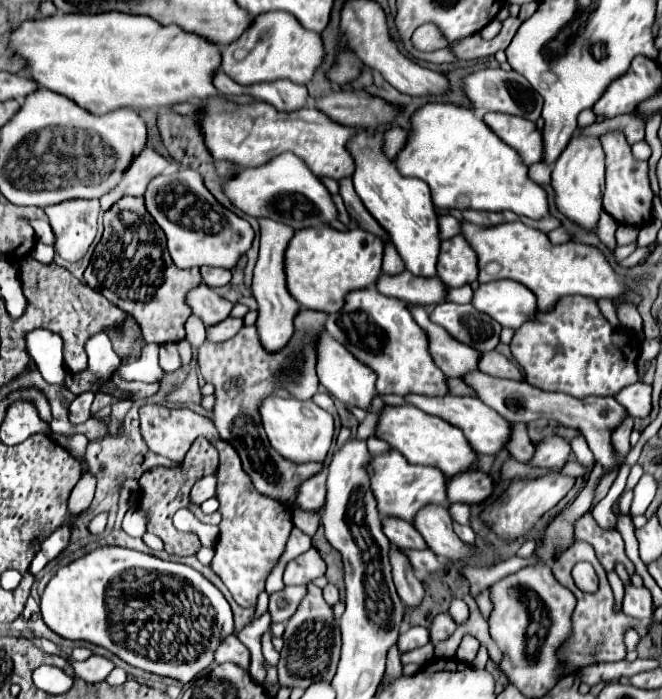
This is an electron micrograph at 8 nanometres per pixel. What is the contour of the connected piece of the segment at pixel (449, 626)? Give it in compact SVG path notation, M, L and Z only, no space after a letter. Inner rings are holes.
M447 613L437 615L433 621L433 627L431 627L431 643L451 637L455 629L457 629L457 623L451 619L451 615L447 615Z

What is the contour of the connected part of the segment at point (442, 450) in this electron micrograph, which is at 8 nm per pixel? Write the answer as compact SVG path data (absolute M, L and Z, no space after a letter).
M385 405L379 411L375 435L377 435L377 439L389 443L391 449L399 451L409 463L437 467L447 477L451 477L459 471L465 471L469 467L475 467L475 459L477 459L475 451L469 447L463 433L457 427L449 425L447 421L427 415L413 405L399 405L399 407Z

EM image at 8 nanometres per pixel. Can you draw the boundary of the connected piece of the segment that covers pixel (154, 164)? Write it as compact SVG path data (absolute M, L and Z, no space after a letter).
M145 147L139 157L133 159L131 167L127 169L127 173L123 175L121 183L111 189L107 195L101 197L101 207L103 211L107 211L119 197L125 197L125 195L135 195L135 197L141 197L147 189L147 183L157 177L159 173L163 173L163 169L167 167L167 161L165 157L161 157L157 151L153 151L151 147Z

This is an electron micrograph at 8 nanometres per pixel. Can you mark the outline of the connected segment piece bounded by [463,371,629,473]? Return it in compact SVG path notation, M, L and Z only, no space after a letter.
M469 371L467 375L463 375L463 381L477 393L477 397L489 405L491 409L495 409L501 417L505 417L507 421L515 423L529 423L533 419L545 417L545 419L555 419L567 427L575 427L579 429L587 443L589 449L595 455L595 461L603 465L603 471L615 471L619 467L617 459L615 459L615 451L613 451L613 443L611 443L611 433L613 429L617 429L625 419L627 419L627 411L623 411L623 405L617 403L615 397L587 397L587 399L575 399L571 395L565 393L547 393L541 391L537 387L531 387L525 381L511 381L511 379L495 379L487 373L481 371Z

